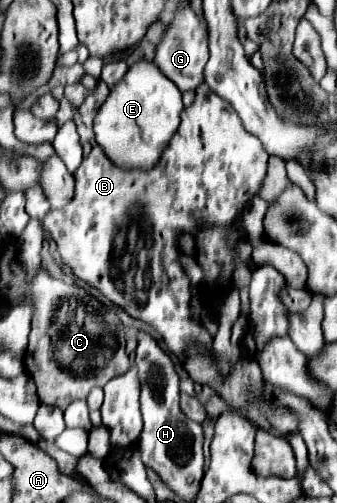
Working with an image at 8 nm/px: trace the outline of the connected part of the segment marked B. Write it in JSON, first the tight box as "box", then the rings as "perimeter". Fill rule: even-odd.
{"box":[43,84,269,374],"perimeter":[[[201,84],[193,104],[181,112],[177,134],[173,134],[161,160],[151,170],[143,172],[141,168],[119,168],[107,158],[101,146],[93,146],[91,154],[75,172],[77,186],[71,204],[61,210],[51,210],[43,218],[43,228],[53,236],[63,262],[73,270],[75,276],[95,286],[109,302],[125,308],[131,316],[153,326],[161,334],[169,352],[173,352],[179,360],[185,344],[197,340],[209,348],[211,356],[217,358],[219,368],[227,374],[231,366],[223,362],[211,348],[211,338],[207,332],[191,320],[191,280],[177,262],[175,246],[181,232],[195,234],[201,224],[225,226],[237,220],[245,204],[261,190],[267,172],[267,160],[269,154],[263,142],[245,130],[235,108],[215,94],[207,84]]]}

